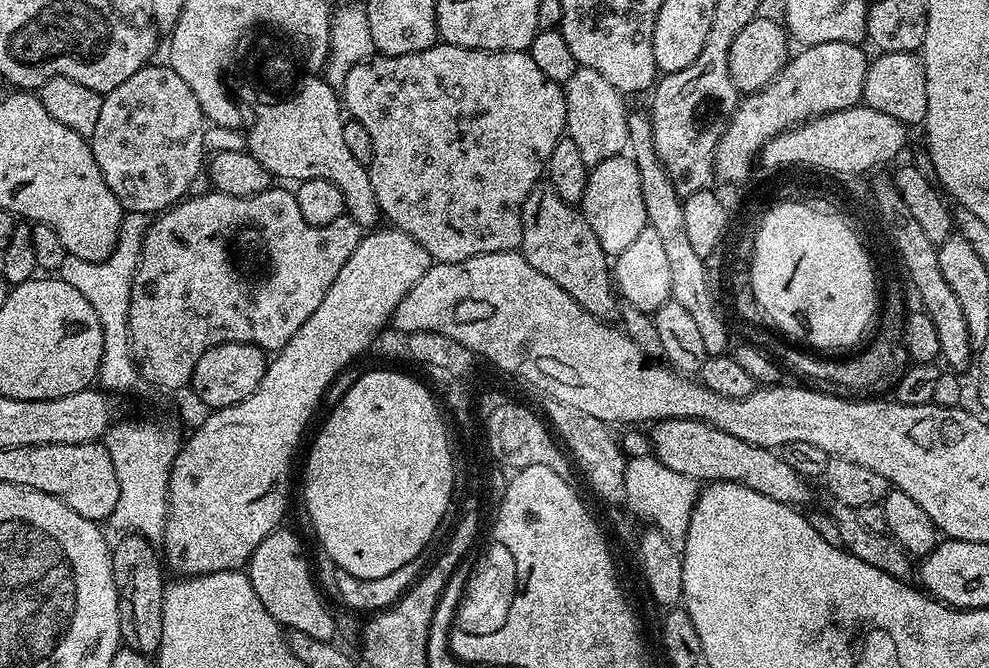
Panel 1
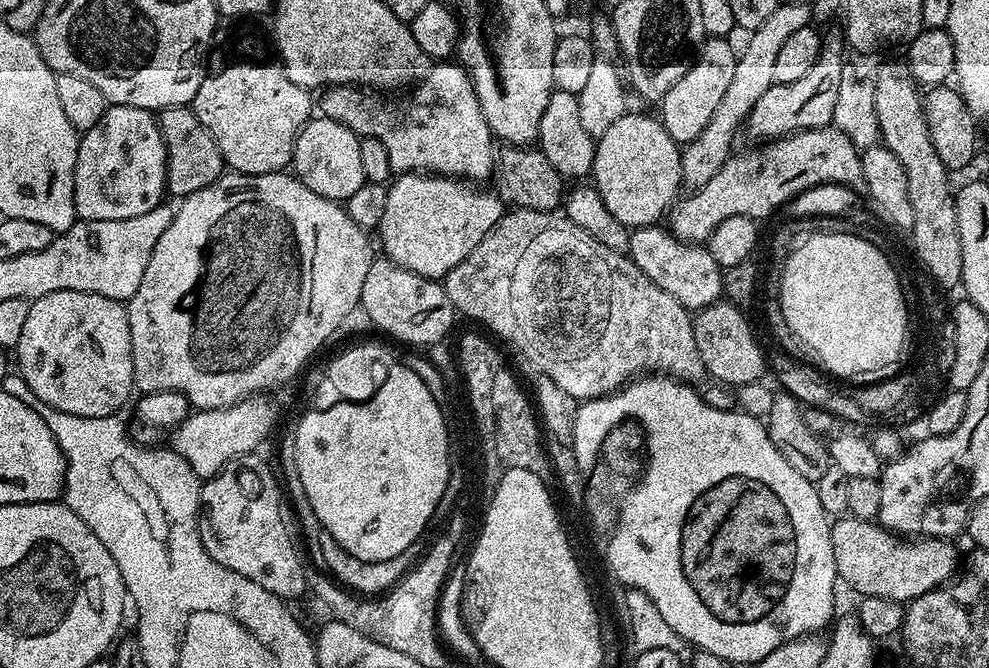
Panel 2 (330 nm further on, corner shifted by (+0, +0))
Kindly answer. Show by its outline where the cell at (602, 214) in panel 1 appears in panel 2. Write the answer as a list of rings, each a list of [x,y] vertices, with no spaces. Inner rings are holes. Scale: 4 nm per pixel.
[[[625,114],[596,140],[591,179],[602,202],[618,222],[631,230],[655,225],[682,192],[681,145],[666,134],[655,115]]]

